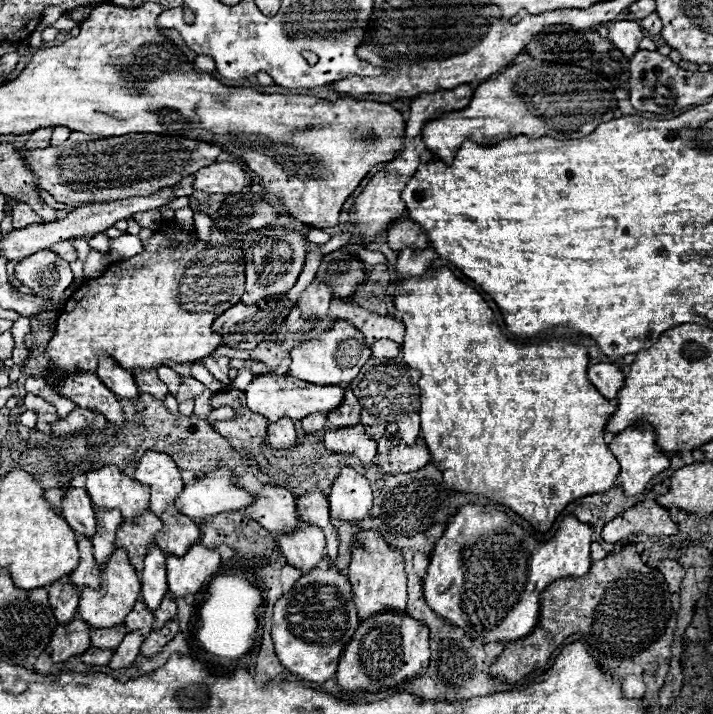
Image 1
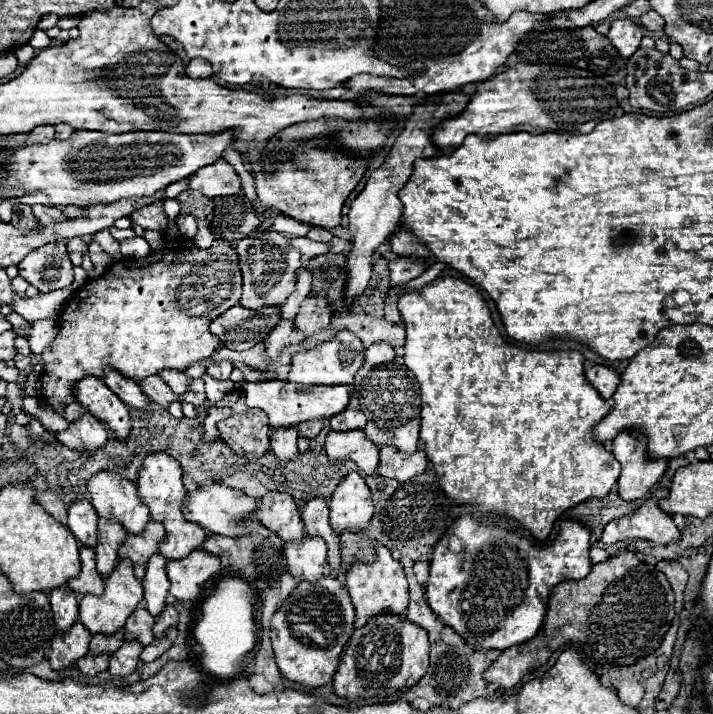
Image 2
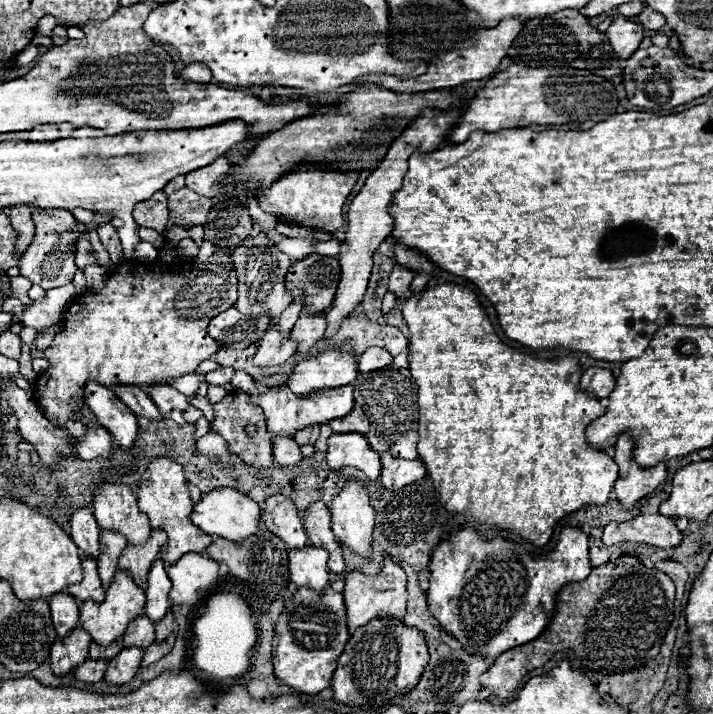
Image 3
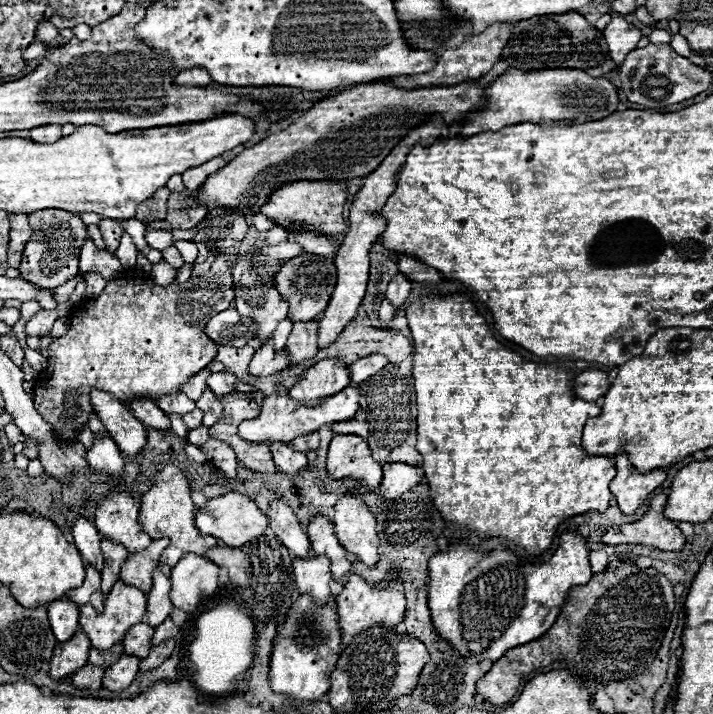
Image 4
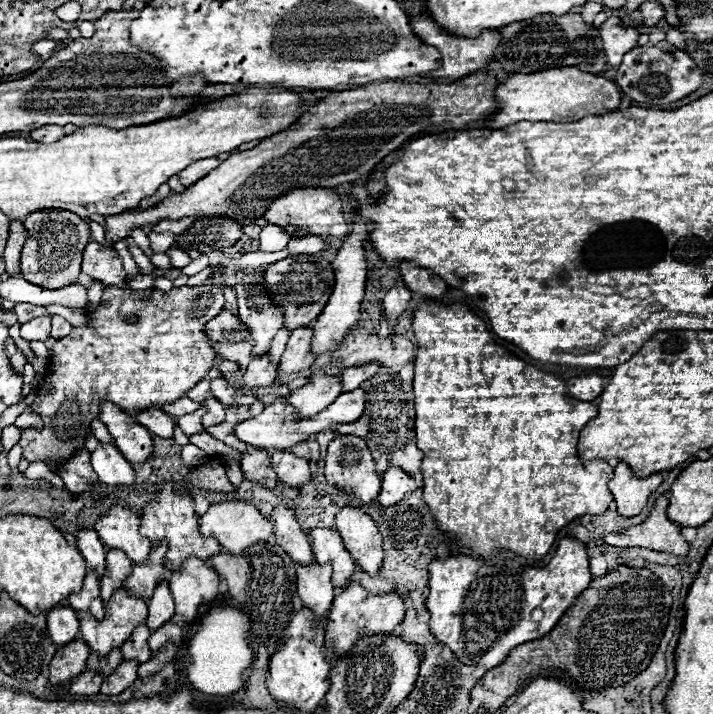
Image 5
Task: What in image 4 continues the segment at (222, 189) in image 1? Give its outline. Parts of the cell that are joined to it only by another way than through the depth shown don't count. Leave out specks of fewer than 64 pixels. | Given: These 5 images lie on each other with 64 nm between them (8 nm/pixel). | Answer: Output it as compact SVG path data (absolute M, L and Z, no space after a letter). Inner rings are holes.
M218 156L218 158L206 162L206 164L198 166L198 168L190 168L190 170L186 170L186 172L182 174L184 186L186 186L188 190L192 190L192 192L198 192L200 186L208 180L208 176L214 174L214 172L218 172L218 170L224 168L224 166L226 166L226 160Z

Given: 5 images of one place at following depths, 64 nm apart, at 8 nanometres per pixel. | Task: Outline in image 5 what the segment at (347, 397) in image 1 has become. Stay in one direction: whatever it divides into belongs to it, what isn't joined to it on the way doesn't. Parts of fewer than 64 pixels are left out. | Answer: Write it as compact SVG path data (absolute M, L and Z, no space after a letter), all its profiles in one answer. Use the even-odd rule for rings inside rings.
M362 414L356 422L350 422L350 424L336 424L334 430L340 432L340 434L352 434L352 436L366 438L366 434L368 434L368 416Z

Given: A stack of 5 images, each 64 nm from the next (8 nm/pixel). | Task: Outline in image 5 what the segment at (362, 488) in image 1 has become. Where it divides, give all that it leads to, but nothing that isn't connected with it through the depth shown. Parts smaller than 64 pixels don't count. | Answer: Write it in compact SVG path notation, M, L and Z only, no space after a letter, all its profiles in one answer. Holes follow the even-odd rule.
M342 506L336 514L334 528L342 536L342 542L354 562L368 574L376 574L384 560L382 536L376 522L360 506Z

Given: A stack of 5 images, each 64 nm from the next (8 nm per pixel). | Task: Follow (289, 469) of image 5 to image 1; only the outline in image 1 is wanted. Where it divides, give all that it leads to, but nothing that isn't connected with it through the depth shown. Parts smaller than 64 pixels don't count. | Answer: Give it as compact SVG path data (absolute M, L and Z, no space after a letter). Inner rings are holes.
M280 418L278 422L270 422L268 424L266 442L272 448L284 450L284 448L292 446L294 440L296 440L296 430L294 430L294 422L290 418Z

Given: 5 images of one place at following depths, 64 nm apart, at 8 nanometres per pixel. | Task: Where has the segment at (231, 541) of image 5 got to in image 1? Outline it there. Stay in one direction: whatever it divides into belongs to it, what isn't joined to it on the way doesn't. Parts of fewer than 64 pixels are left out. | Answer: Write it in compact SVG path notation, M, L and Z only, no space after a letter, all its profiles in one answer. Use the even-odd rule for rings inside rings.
M220 466L196 476L192 484L186 484L174 504L182 514L200 522L214 514L238 512L252 502L254 496L236 486L230 468Z

